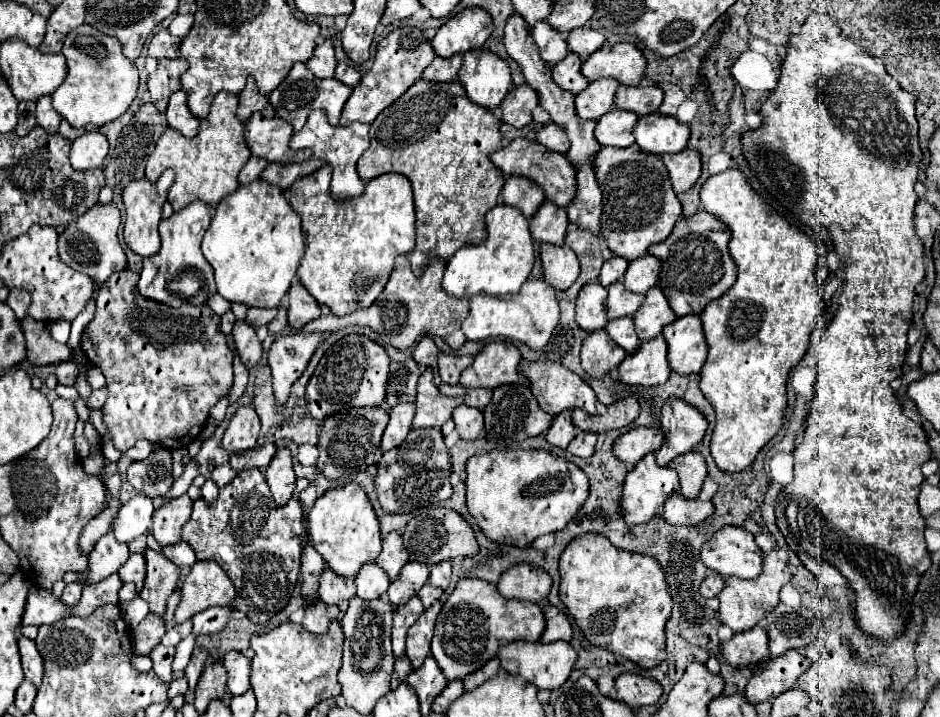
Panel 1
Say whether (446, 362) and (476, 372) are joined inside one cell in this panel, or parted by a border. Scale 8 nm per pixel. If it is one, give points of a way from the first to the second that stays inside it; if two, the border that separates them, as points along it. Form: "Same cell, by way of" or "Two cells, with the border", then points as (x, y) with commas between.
Two cells, with the border (459, 383), (462, 372), (466, 368), (468, 368), (470, 364), (472, 364), (475, 356)

